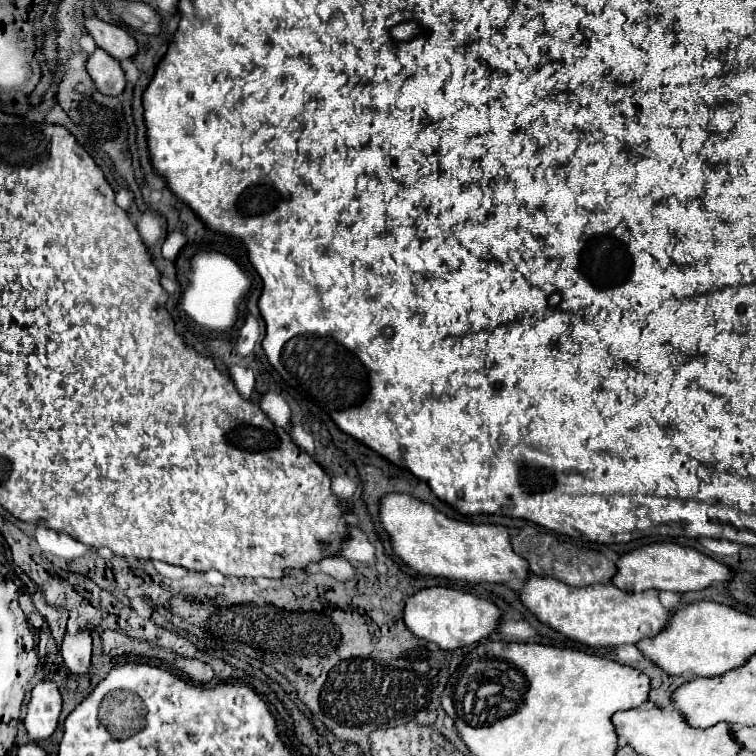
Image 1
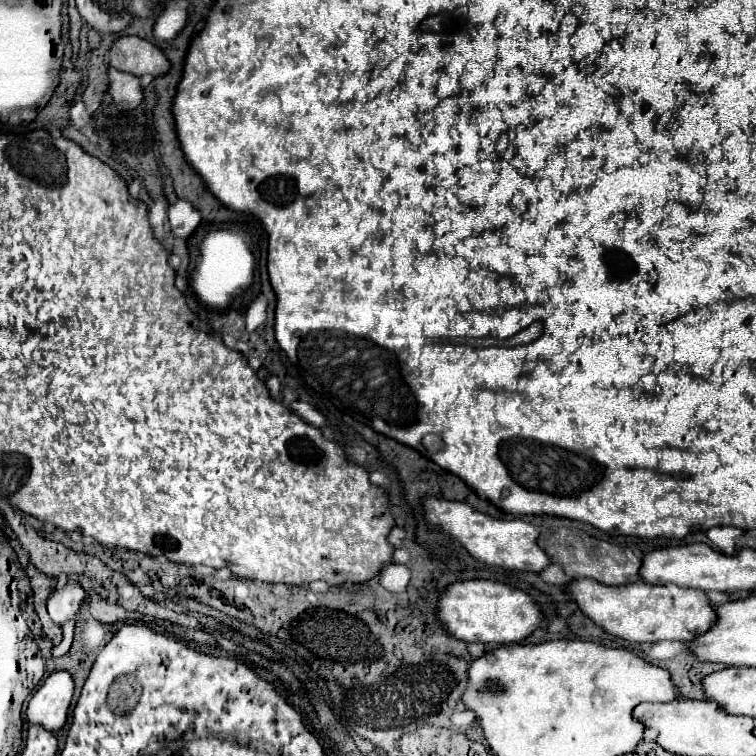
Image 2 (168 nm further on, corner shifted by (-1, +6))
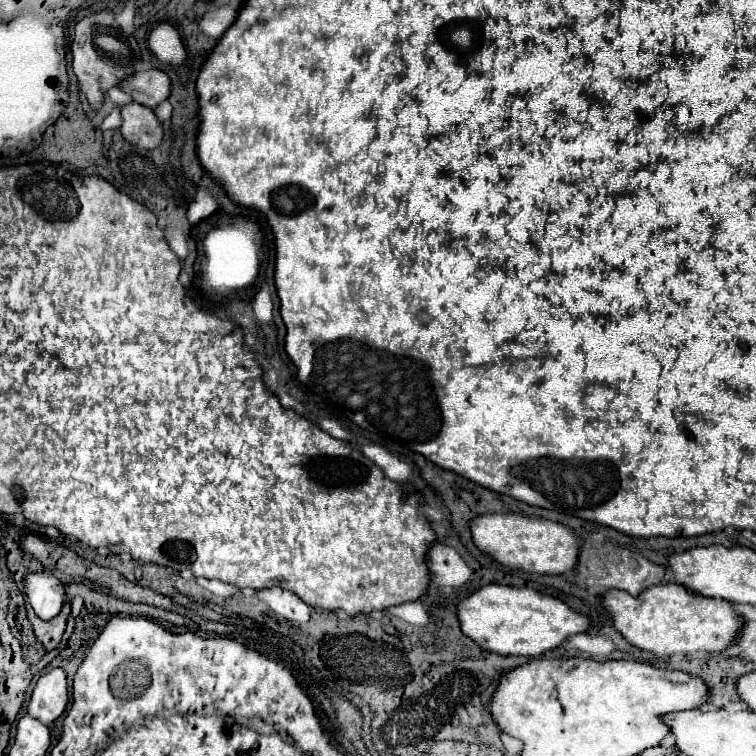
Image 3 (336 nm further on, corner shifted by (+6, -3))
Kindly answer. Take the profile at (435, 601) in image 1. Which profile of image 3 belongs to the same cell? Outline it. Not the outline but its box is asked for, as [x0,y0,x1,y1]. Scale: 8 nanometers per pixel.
[458,584,592,656]

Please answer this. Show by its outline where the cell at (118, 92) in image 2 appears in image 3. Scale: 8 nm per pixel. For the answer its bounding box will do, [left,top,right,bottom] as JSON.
[122,104,164,150]

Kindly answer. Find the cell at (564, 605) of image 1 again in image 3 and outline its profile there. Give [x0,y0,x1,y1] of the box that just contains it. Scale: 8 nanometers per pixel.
[604,584,744,656]

